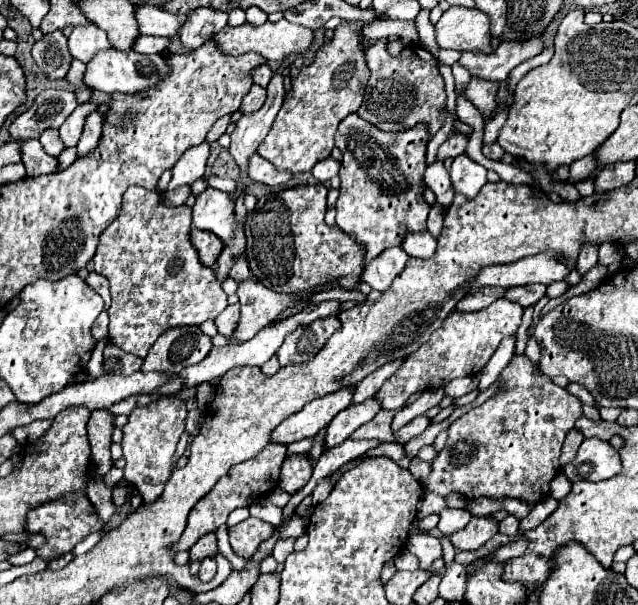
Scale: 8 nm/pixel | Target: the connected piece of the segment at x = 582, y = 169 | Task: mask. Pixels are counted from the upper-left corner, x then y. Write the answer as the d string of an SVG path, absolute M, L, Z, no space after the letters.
M594 153L588 154L582 159L576 160L569 166L570 180L584 179L597 167Z

